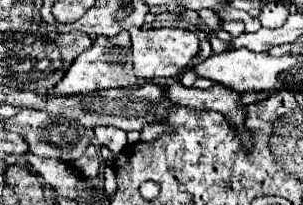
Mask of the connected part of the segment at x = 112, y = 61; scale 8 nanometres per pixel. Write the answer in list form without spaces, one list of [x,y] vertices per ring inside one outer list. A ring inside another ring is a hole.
[[[122,32],[114,38],[96,38],[92,48],[74,60],[74,64],[70,66],[70,70],[66,72],[62,82],[58,82],[56,88],[50,90],[50,94],[54,94],[54,96],[86,94],[86,92],[94,92],[94,90],[102,90],[102,88],[118,88],[118,86],[122,88],[122,86],[136,86],[136,84],[142,84],[142,80],[136,78],[132,72],[130,36],[128,36],[128,32]]]

